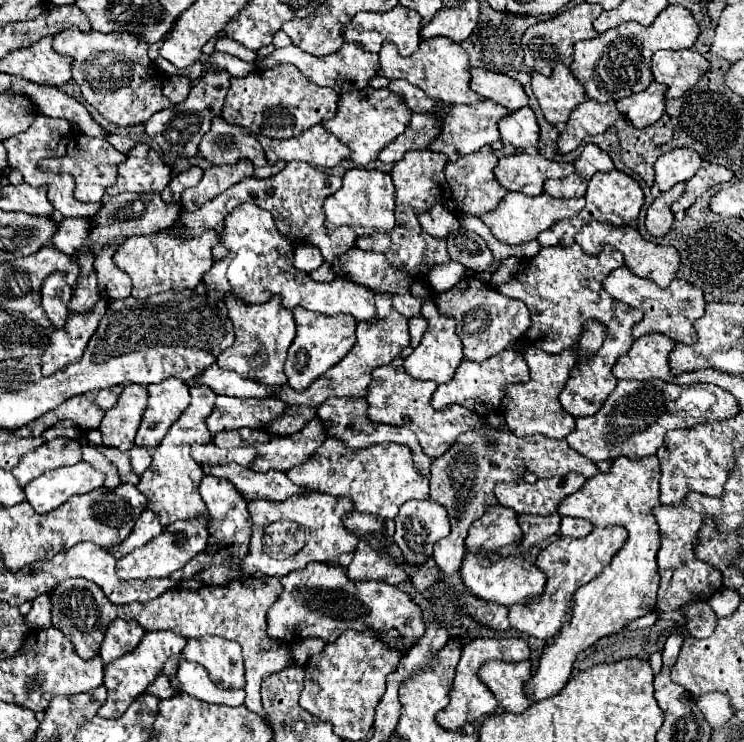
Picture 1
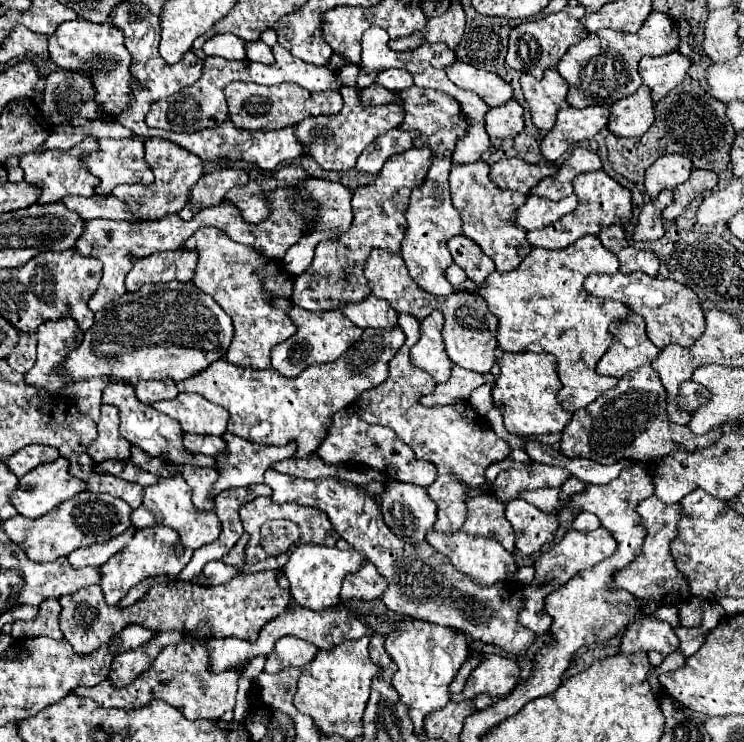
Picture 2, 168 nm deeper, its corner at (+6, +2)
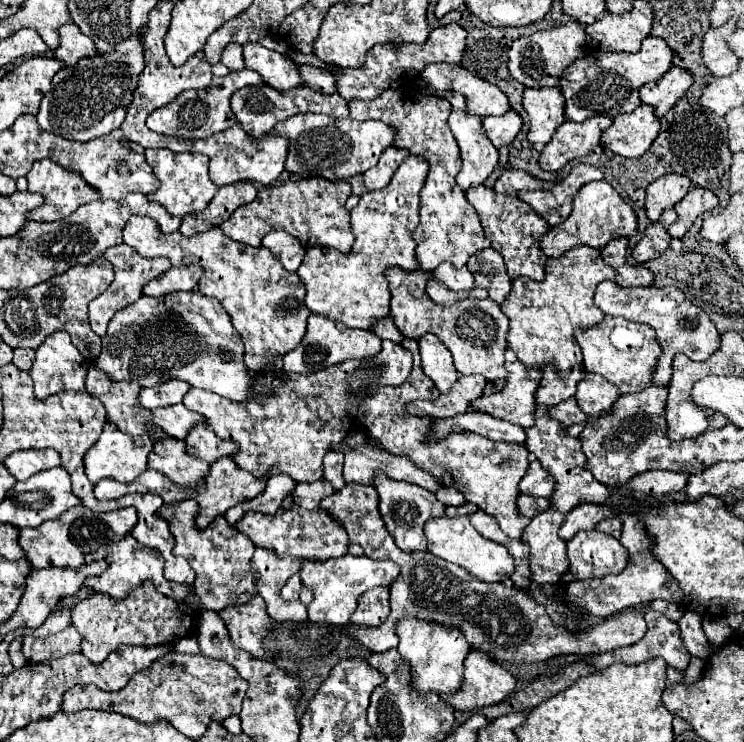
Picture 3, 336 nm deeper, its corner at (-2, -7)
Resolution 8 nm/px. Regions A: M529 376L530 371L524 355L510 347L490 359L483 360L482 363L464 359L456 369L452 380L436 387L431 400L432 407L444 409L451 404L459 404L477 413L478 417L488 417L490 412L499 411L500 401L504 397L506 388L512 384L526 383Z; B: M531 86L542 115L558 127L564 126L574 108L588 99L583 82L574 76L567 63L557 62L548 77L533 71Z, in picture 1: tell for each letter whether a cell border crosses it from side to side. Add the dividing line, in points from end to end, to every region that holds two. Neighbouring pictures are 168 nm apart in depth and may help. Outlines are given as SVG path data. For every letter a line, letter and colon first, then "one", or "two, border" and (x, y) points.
A: one
B: one

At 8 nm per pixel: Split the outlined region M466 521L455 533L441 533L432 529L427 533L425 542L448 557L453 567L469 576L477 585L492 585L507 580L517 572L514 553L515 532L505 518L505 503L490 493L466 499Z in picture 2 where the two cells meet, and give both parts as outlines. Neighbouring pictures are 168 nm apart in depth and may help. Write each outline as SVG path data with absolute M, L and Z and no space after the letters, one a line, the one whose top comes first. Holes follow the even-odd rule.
M490 493L467 498L466 501L466 521L461 530L472 536L494 538L514 555L515 532L505 518L505 503Z
M432 529L427 533L425 542L431 544L432 548L437 550L437 552L444 554L444 557L448 557L453 567L469 576L477 585L492 585L494 582L507 580L517 572L514 555L510 554L494 538L472 536L464 533L461 529L455 533L441 533L436 529Z

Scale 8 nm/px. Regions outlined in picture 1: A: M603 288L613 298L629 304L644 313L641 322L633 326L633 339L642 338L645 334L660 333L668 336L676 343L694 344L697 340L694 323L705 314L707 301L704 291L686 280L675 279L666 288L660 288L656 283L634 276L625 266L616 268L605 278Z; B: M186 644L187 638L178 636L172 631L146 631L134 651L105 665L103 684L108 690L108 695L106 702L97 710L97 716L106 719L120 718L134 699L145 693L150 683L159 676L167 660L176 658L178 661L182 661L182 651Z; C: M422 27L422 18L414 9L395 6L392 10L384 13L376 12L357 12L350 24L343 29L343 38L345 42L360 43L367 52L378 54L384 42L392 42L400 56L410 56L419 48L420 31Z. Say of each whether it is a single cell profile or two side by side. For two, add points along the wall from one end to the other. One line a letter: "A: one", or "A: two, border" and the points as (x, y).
A: one
B: one
C: one

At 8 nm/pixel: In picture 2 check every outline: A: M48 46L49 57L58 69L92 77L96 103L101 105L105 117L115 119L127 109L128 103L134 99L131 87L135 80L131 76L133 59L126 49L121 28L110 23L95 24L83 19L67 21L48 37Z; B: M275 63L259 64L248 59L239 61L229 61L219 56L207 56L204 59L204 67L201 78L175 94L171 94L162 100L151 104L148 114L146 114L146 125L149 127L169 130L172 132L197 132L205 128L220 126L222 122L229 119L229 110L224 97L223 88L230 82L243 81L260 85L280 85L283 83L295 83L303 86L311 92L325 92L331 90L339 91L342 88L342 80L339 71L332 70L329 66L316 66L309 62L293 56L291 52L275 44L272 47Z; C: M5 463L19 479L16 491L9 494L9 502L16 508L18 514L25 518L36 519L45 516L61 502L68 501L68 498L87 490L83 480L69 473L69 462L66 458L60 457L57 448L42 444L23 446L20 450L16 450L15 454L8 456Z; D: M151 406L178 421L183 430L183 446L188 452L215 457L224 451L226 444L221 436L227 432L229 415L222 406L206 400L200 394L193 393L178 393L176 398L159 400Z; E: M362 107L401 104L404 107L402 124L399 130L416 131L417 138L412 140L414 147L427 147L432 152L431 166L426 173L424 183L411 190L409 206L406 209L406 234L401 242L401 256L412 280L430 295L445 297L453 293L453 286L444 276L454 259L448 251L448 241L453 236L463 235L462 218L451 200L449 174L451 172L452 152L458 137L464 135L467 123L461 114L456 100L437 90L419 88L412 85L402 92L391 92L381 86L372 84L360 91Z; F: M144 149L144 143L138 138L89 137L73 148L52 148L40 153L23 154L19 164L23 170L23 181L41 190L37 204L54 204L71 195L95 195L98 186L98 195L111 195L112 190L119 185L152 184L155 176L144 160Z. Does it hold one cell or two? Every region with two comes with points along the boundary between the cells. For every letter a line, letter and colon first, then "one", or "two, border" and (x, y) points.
A: one
B: one
C: two, border (59, 457), (51, 461), (43, 461), (18, 478)
D: two, border (183, 433), (205, 433), (220, 437)
E: one
F: two, border (97, 139), (95, 148), (89, 150), (82, 157), (82, 161), (99, 181), (99, 185)

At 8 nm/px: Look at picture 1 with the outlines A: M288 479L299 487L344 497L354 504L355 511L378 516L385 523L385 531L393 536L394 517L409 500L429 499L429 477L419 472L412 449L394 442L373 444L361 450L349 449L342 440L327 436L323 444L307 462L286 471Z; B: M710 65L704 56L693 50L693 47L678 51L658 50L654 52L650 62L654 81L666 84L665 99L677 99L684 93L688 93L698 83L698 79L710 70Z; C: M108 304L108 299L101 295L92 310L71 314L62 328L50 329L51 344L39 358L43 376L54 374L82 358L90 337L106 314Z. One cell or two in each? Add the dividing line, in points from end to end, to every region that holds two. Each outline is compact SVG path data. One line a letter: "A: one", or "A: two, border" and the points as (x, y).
A: one
B: one
C: one

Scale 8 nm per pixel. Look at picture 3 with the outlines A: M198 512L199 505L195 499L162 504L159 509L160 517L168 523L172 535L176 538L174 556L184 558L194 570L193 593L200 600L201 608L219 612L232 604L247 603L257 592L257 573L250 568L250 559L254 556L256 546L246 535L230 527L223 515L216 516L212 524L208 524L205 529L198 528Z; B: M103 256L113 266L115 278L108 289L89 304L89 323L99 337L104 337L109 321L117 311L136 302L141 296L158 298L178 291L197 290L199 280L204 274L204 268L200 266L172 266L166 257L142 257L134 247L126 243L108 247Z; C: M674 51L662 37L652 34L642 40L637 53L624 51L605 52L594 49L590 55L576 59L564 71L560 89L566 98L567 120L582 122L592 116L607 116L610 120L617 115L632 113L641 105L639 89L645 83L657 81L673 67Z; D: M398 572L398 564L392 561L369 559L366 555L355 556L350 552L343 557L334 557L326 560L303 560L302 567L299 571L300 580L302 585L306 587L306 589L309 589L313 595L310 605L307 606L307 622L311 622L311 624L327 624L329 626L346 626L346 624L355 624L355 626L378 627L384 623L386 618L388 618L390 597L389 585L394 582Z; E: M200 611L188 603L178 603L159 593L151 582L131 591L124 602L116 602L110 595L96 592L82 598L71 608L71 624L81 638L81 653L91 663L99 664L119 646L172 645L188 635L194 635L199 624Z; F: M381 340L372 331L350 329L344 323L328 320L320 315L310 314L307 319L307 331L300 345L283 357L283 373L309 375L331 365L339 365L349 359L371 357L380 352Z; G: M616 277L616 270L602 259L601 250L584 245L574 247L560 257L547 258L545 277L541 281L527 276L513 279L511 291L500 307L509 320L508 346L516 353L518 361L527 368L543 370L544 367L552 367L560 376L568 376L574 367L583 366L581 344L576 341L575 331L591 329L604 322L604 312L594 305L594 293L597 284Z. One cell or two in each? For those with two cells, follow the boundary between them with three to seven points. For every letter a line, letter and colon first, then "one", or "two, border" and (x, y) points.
A: one
B: two, border (173, 266), (170, 266), (147, 282), (141, 289), (143, 295)
C: one
D: two, border (388, 587), (377, 585), (365, 589), (357, 597), (356, 606), (350, 614), (350, 623)
E: one
F: one
G: one

